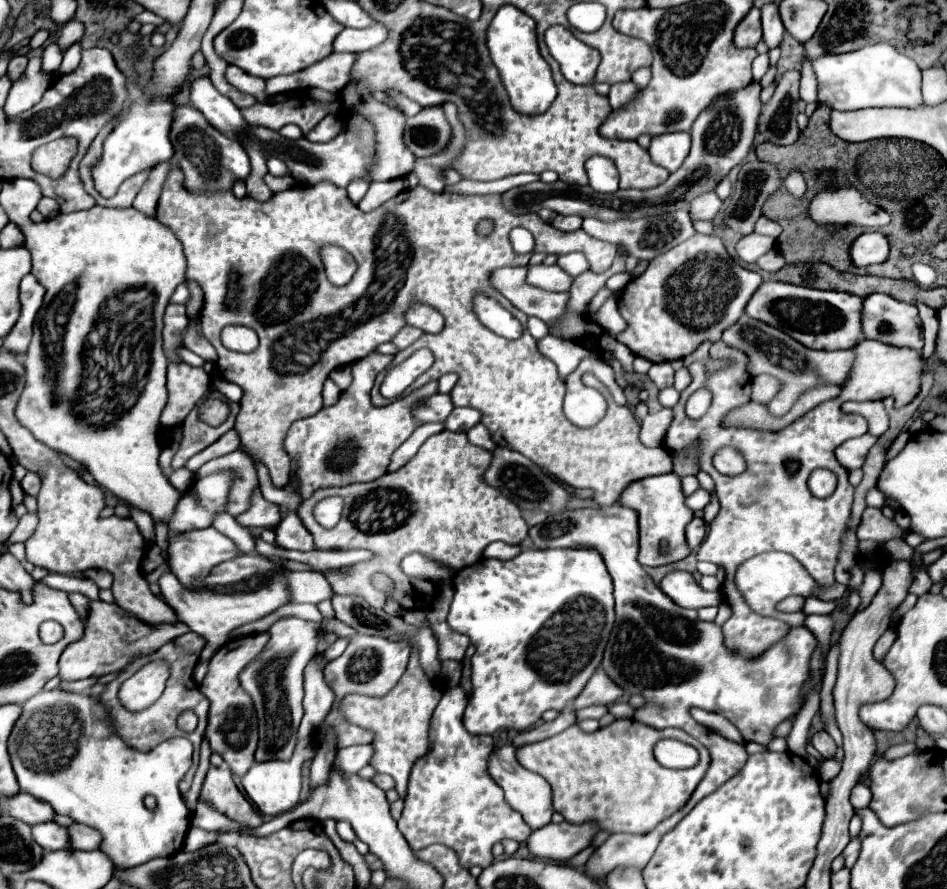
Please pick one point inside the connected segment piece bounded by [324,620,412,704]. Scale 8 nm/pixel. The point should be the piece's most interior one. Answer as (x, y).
(371, 665)

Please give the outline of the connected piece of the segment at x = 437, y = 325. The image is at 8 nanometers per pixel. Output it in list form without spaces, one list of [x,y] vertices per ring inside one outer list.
[[[414,304],[410,306],[408,314],[406,314],[406,320],[410,326],[416,326],[416,328],[422,328],[424,332],[432,332],[432,334],[438,334],[442,328],[444,328],[444,318],[438,310],[426,306],[426,304]]]

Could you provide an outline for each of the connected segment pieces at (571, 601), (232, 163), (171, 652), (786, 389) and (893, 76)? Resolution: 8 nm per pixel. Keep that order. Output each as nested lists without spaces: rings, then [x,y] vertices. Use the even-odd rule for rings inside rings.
[[[526,548],[520,556],[512,558],[512,560],[492,560],[492,558],[482,558],[480,562],[462,568],[454,574],[454,598],[450,604],[450,612],[448,612],[448,626],[450,630],[458,632],[458,634],[466,634],[470,638],[470,644],[474,644],[476,654],[472,656],[472,696],[470,702],[466,706],[464,712],[464,726],[468,732],[472,734],[494,734],[496,730],[528,730],[532,728],[532,724],[536,724],[542,718],[542,712],[546,710],[564,710],[578,694],[580,690],[586,686],[586,682],[590,680],[590,676],[594,674],[594,670],[600,666],[602,662],[602,654],[614,624],[614,596],[612,596],[612,578],[606,572],[604,560],[600,554],[596,554],[594,550],[586,550],[586,548],[556,548],[556,550],[534,550],[534,548]]]
[[[192,106],[176,108],[170,140],[174,146],[174,160],[178,160],[178,166],[184,172],[184,186],[188,186],[190,192],[212,194],[218,190],[232,190],[234,182],[246,180],[250,176],[250,160],[242,144],[212,128],[212,124],[204,120],[202,112]]]
[[[186,632],[184,636],[178,636],[176,640],[170,640],[168,644],[164,644],[164,646],[162,646],[158,652],[154,652],[152,656],[144,658],[144,662],[164,660],[164,662],[168,662],[168,666],[172,668],[172,674],[170,674],[170,678],[168,678],[168,684],[166,684],[164,694],[160,696],[160,700],[158,700],[156,704],[152,704],[150,708],[142,710],[142,712],[146,712],[146,714],[128,712],[128,710],[124,710],[120,704],[114,702],[114,700],[118,700],[120,684],[122,684],[130,674],[134,674],[134,672],[140,668],[138,662],[142,662],[142,660],[136,660],[136,662],[132,662],[130,666],[126,666],[126,668],[122,670],[122,674],[120,674],[116,680],[112,680],[112,682],[106,686],[104,694],[100,696],[100,700],[110,708],[110,716],[112,716],[112,720],[114,720],[114,724],[116,724],[116,732],[118,732],[130,746],[134,746],[134,748],[154,748],[156,744],[160,744],[160,742],[164,742],[164,740],[170,740],[170,738],[176,738],[176,736],[186,736],[186,738],[190,738],[190,742],[194,744],[194,766],[188,770],[188,774],[186,774],[186,776],[182,778],[182,782],[180,782],[180,790],[182,790],[182,792],[188,792],[188,790],[190,790],[192,776],[194,776],[196,766],[198,766],[198,752],[200,752],[202,732],[204,732],[204,728],[206,728],[206,714],[208,714],[208,700],[200,694],[198,684],[192,680],[192,670],[194,670],[194,666],[196,666],[196,662],[198,662],[198,656],[200,656],[202,648],[204,648],[204,638],[198,636],[196,632]],[[182,710],[194,710],[194,712],[198,714],[198,718],[200,718],[200,728],[196,728],[192,734],[182,732],[182,730],[178,730],[178,726],[176,726],[176,718],[178,718],[178,714],[180,714]]]
[[[748,314],[740,316],[736,324],[726,328],[722,334],[722,340],[728,346],[740,348],[748,354],[750,376],[770,374],[782,382],[782,390],[774,398],[774,416],[784,416],[792,408],[792,404],[796,402],[796,396],[800,396],[800,392],[806,392],[806,390],[810,390],[814,386],[822,386],[822,384],[842,386],[848,380],[850,370],[852,370],[852,362],[854,362],[852,350],[826,352],[826,350],[806,348],[800,342],[788,338],[786,332],[772,328],[770,324],[764,324],[762,320],[752,320]]]
[[[890,44],[864,46],[848,54],[828,54],[812,60],[818,78],[818,100],[834,110],[860,110],[882,106],[916,108],[922,102],[922,70],[914,60],[900,54]]]

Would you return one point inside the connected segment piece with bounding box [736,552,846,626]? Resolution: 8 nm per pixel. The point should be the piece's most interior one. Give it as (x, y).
(764, 580)

